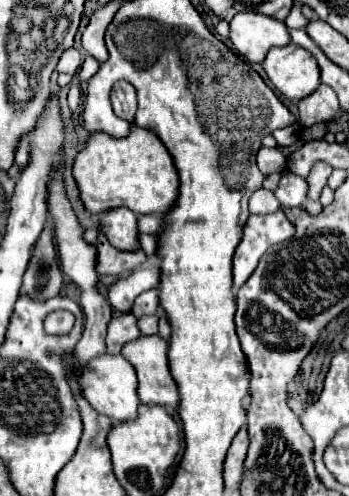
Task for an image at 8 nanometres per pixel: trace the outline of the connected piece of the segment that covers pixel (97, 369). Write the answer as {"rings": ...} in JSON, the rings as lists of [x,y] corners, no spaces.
{"rings":[[[99,354],[79,370],[77,384],[81,388],[81,396],[91,404],[91,408],[103,416],[109,416],[113,422],[133,420],[137,416],[137,378],[131,362],[127,362],[121,354]]]}

